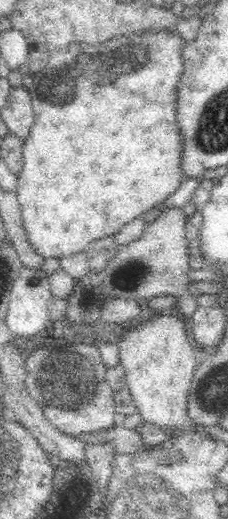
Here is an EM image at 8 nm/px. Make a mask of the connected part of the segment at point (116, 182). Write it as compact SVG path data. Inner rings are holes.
M152 24L143 31L135 31L132 34L115 34L115 38L107 38L107 42L95 42L95 46L81 46L79 54L68 61L63 67L52 65L42 69L34 75L32 88L28 89L32 98L32 109L34 110L34 122L30 128L30 135L24 140L23 160L24 167L18 178L18 201L24 218L24 227L30 238L30 243L46 259L59 257L68 258L85 250L85 247L95 239L104 239L116 235L126 224L137 220L141 214L159 206L165 202L171 194L177 190L189 175L183 170L183 159L186 153L183 133L177 124L177 110L179 105L178 84L185 74L185 63L183 62L183 50L187 48L187 40L179 34L177 28L161 29L159 24Z

